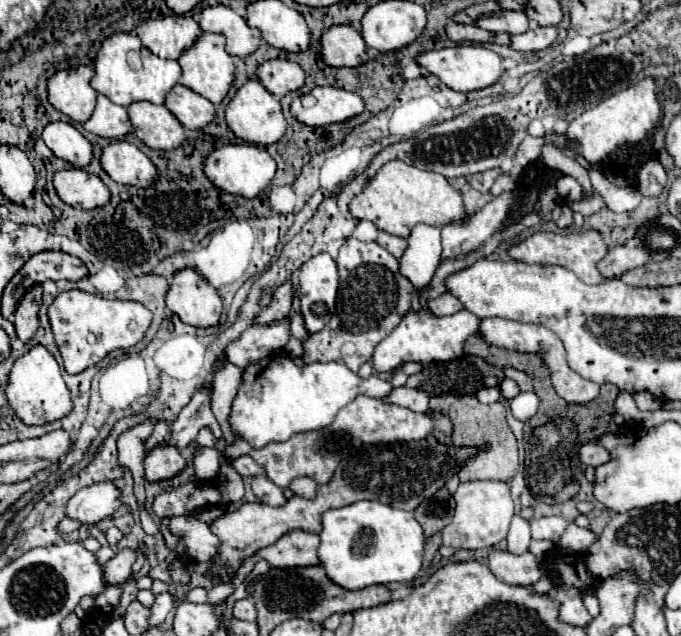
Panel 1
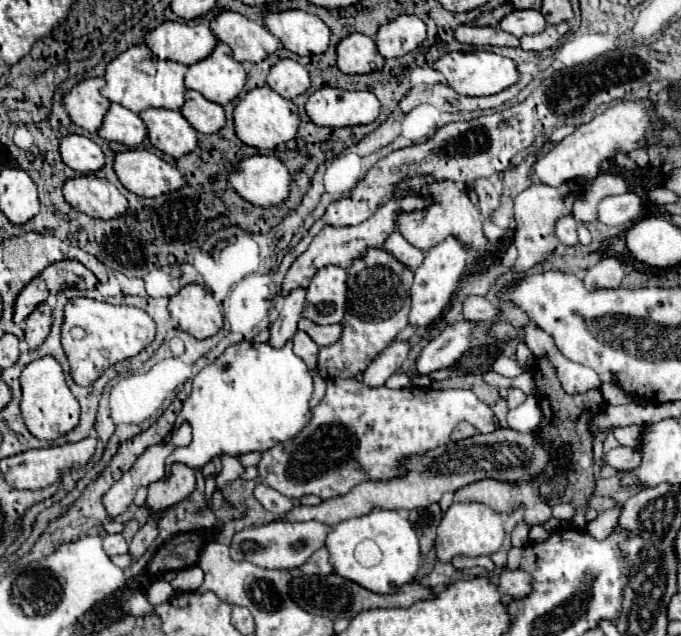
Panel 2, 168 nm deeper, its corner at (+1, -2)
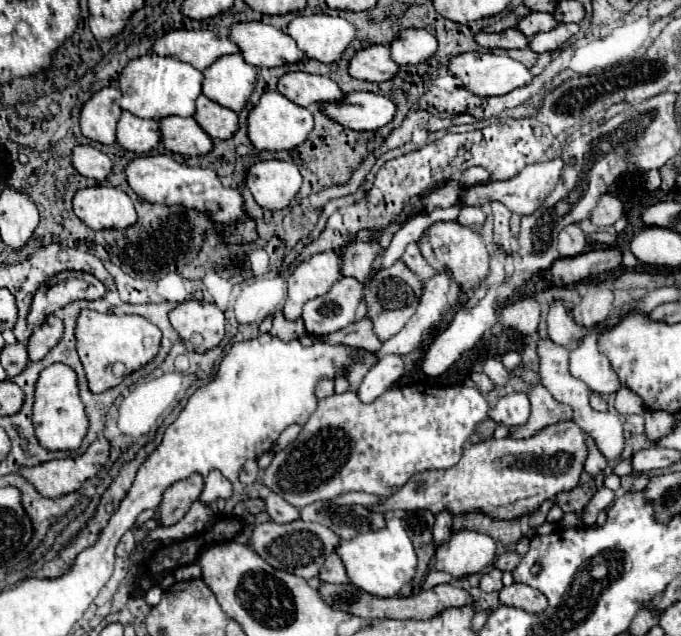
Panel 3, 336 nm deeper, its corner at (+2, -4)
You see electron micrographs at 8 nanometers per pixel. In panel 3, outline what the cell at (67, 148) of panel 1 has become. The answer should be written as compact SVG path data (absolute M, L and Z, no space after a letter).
M78 145L78 147L74 147L72 163L74 163L74 169L80 175L92 177L96 181L104 181L112 173L110 157L106 153L102 153L100 149L92 147L92 145Z

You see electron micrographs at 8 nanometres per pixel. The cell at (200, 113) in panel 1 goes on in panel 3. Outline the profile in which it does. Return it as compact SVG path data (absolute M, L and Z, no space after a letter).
M200 95L196 101L194 119L212 139L230 139L238 131L238 113L210 101L206 95Z

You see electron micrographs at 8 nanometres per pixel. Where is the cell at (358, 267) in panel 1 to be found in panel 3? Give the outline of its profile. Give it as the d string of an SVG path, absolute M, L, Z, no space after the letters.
M396 261L392 267L380 269L376 273L372 283L364 289L364 301L368 307L368 317L374 323L374 331L382 341L396 335L408 323L408 319L416 313L420 293L422 293L422 281L402 261Z

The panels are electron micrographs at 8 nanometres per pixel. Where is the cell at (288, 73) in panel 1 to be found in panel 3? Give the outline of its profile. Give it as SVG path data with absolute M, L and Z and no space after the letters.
M288 73L278 81L278 91L300 107L320 105L320 103L340 103L344 91L324 75L312 73Z

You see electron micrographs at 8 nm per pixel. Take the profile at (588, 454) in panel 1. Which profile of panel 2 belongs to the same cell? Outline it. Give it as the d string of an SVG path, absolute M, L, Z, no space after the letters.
M615 447L603 457L603 461L605 461L605 465L615 467L617 471L627 471L627 469L635 469L639 465L641 455L637 449L631 449L631 447Z

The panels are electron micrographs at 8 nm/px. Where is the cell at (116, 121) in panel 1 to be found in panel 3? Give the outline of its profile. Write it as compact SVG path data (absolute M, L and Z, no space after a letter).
M124 111L118 121L118 143L136 155L156 149L160 145L158 121L140 119L130 111Z

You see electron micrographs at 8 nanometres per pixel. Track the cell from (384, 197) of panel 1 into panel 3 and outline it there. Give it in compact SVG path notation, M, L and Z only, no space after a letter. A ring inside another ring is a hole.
M448 221L448 223L434 223L428 227L428 231L420 237L418 241L424 259L432 265L432 269L436 273L440 273L440 269L448 269L448 273L452 273L452 281L460 285L460 289L470 291L476 289L490 273L490 255L486 251L486 245L482 241L480 235L476 235L474 231L458 225L456 221ZM446 245L448 253L444 253L440 247Z

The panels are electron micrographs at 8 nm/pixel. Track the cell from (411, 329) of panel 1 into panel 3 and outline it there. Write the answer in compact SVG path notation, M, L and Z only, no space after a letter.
M386 355L380 359L364 377L358 397L364 403L372 403L376 397L380 397L386 389L390 389L400 377L404 375L404 363L400 355Z

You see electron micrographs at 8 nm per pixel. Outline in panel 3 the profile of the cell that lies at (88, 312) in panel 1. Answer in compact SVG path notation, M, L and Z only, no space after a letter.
M84 309L78 317L76 327L78 355L84 365L88 387L92 393L104 393L122 383L124 377L132 375L152 359L156 359L160 351L162 331L152 325L148 319L138 315L114 315L114 313L96 313Z

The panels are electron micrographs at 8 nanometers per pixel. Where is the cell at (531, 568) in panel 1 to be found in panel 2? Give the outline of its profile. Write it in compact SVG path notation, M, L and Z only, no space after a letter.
M503 567L499 573L499 591L503 595L511 595L515 599L523 599L531 591L531 575L521 569Z

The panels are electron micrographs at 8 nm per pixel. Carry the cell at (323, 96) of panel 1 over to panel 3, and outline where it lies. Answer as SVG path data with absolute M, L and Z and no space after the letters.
M348 93L342 103L320 105L320 111L354 131L374 131L396 117L396 105L374 93Z

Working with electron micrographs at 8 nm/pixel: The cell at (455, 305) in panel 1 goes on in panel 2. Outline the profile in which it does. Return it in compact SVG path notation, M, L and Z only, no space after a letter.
M471 295L469 299L463 301L463 311L461 311L463 319L469 319L469 321L489 321L495 315L497 315L497 309L485 297Z

